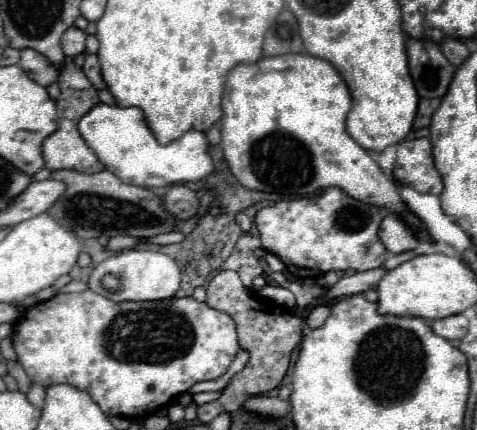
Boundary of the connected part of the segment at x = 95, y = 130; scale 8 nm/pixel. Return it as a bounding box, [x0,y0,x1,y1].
[78,103,214,187]

